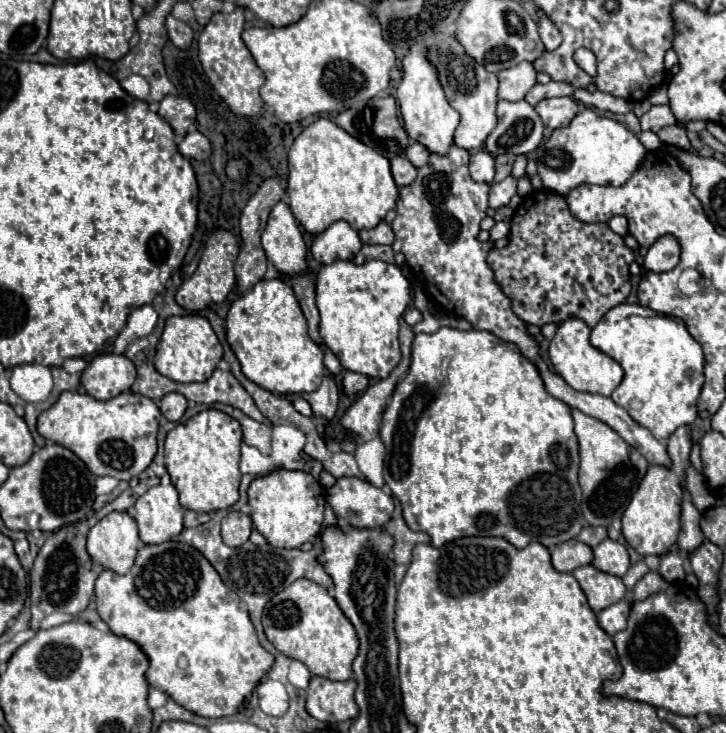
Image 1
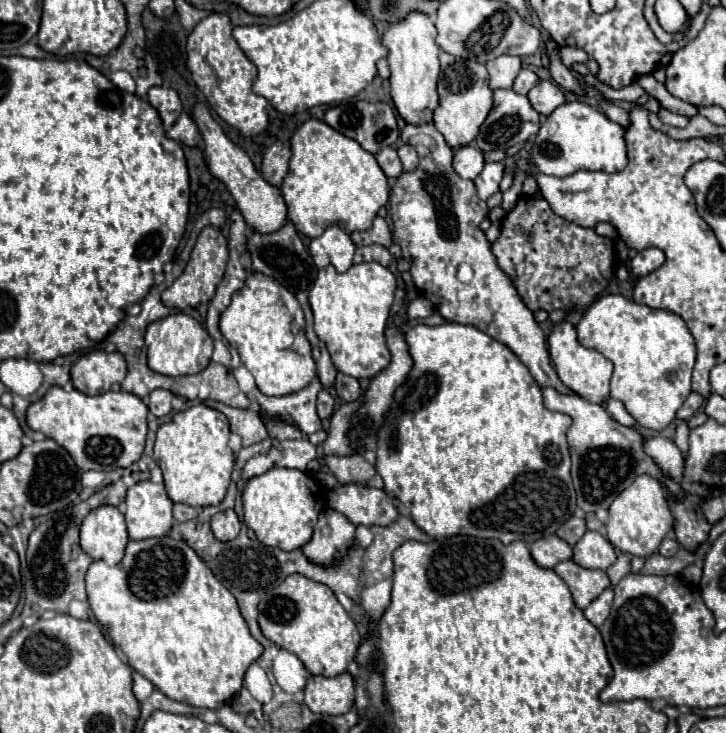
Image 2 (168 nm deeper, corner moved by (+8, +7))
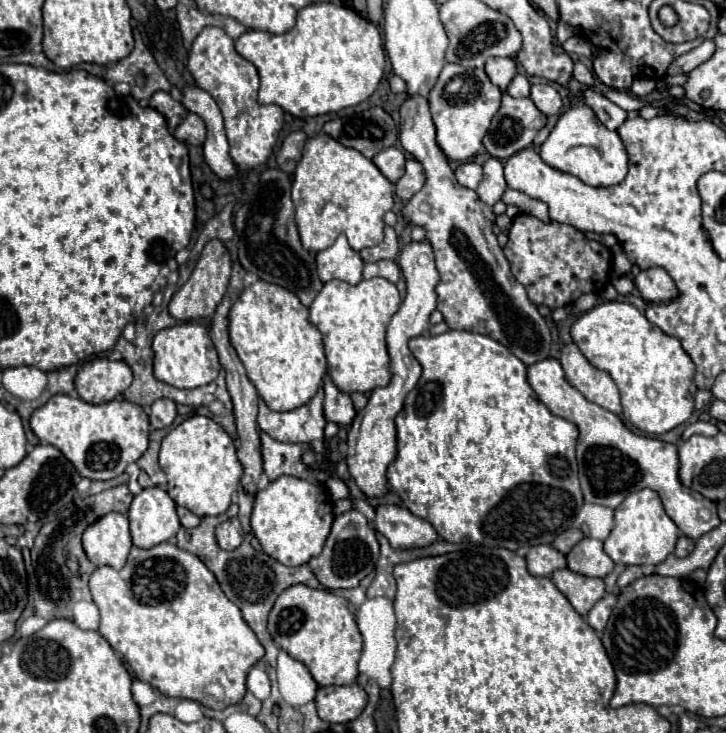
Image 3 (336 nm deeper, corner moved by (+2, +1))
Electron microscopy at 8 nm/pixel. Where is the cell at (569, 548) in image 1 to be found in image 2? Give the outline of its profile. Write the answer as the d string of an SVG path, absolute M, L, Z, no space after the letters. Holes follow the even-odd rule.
M556 535L540 537L530 545L530 553L536 565L544 569L552 569L556 563L572 559L572 547Z

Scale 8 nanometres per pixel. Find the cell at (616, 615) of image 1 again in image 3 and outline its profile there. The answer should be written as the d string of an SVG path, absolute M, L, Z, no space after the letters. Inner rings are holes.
M608 593L608 595L604 595L604 597L590 609L590 613L588 613L588 623L590 623L590 627L592 627L598 635L602 635L602 631L604 631L604 627L606 627L606 623L608 623L608 617L610 617L610 613L612 613L612 609L614 609L614 605L616 605L616 595Z

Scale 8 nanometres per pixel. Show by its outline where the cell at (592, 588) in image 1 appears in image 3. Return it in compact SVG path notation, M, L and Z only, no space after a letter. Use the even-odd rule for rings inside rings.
M558 569L558 571L554 571L552 573L552 581L568 597L568 601L572 603L572 607L582 617L586 617L588 611L590 611L590 607L594 607L594 603L598 603L598 599L602 599L602 595L606 595L604 579L586 577L586 575L574 573L570 569Z

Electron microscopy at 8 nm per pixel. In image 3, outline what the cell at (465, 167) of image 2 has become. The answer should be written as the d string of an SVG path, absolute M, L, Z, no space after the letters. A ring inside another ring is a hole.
M468 161L456 167L456 179L460 185L468 187L468 189L476 189L478 183L482 181L482 165L478 165L476 161Z

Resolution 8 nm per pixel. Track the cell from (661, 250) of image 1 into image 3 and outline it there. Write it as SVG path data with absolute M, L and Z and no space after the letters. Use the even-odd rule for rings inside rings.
M650 267L646 271L640 271L634 279L636 287L640 289L644 301L654 303L668 303L678 295L678 289L674 287L674 281L662 267Z

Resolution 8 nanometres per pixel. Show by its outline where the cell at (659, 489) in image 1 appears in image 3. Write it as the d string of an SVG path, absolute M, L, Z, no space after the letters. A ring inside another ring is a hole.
M640 489L636 493L630 493L622 501L622 505L614 511L614 523L616 525L610 537L604 541L604 551L610 555L614 563L658 565L674 551L678 539L678 527L666 515L658 493L652 489Z

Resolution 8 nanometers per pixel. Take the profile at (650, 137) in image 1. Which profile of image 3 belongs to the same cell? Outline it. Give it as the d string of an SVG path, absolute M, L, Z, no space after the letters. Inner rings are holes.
M586 87L580 93L580 97L596 113L600 123L606 125L610 131L616 131L626 121L626 111L620 109L618 105L614 105L612 101L608 101L604 95L600 95L600 93L596 93L596 91Z

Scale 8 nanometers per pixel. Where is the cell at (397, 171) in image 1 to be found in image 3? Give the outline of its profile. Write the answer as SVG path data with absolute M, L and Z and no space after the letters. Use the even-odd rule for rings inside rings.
M390 147L390 149L386 149L386 151L380 151L372 161L374 161L376 167L386 175L386 179L392 181L392 183L396 183L396 181L404 175L406 157L404 157L404 153L402 153L400 149L396 149L396 147Z

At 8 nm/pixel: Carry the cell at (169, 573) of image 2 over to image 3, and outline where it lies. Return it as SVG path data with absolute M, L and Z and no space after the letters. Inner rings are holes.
M160 543L152 549L140 549L140 547L132 547L130 555L128 555L128 563L124 565L124 569L116 571L112 567L98 567L92 577L90 577L90 591L94 597L94 603L100 609L100 633L106 637L106 641L112 645L114 651L118 651L124 661L132 667L132 671L136 673L138 679L150 683L154 689L158 689L162 695L166 697L178 697L178 699L192 699L202 703L208 709L226 709L228 705L240 703L242 697L246 695L246 677L248 671L262 659L264 655L264 647L258 643L254 631L250 631L248 623L242 619L240 609L224 595L224 591L220 589L214 573L192 553L176 547L174 543Z

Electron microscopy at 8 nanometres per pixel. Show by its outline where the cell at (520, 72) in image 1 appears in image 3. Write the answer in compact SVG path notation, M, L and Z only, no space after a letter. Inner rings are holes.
M488 59L486 61L486 73L494 85L500 87L500 91L506 91L512 83L514 75L518 73L514 59Z

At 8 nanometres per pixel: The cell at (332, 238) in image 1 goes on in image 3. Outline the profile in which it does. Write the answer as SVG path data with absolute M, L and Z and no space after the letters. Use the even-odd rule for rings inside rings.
M340 235L334 245L316 255L316 267L324 283L330 279L340 279L350 285L356 285L362 281L364 261L360 253L348 245L346 237Z

